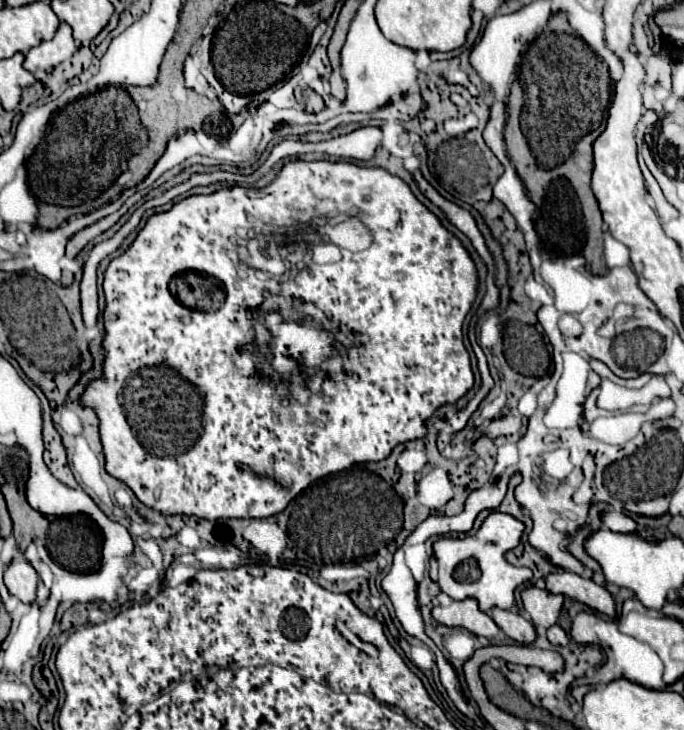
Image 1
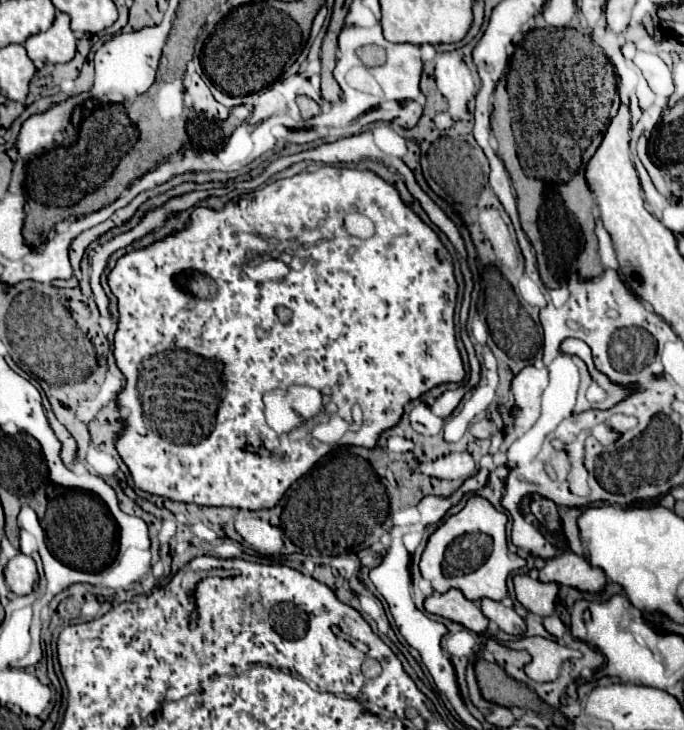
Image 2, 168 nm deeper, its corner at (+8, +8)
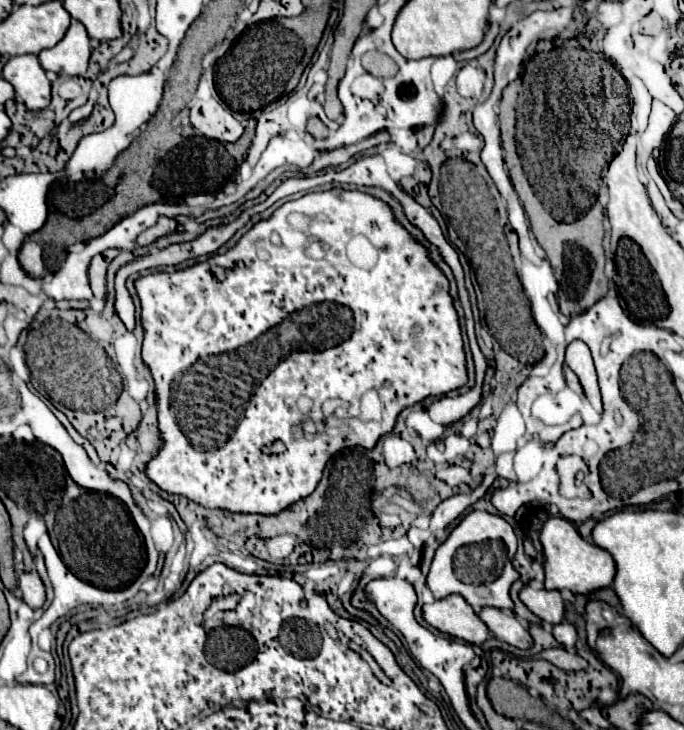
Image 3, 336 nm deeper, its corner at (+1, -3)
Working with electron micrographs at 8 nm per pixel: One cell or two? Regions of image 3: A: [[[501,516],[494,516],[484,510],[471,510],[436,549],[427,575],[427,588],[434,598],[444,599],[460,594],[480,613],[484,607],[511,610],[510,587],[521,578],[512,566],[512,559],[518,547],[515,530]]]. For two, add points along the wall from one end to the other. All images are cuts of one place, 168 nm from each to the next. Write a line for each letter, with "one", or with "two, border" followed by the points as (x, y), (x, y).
A: one

